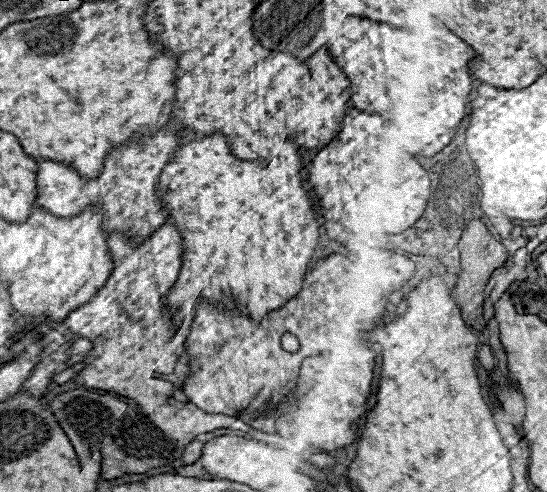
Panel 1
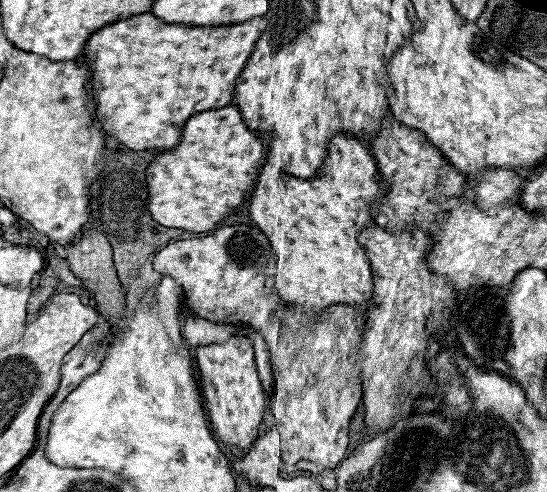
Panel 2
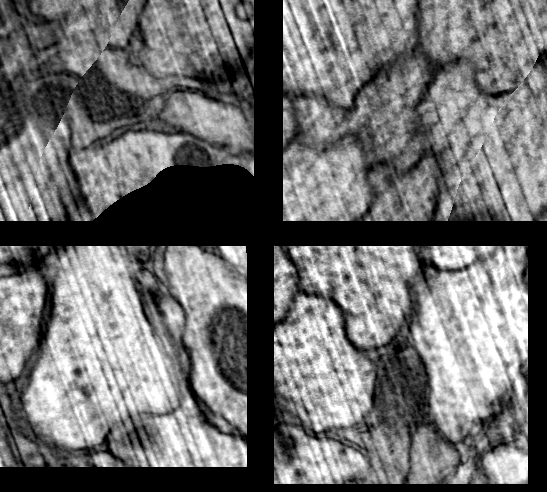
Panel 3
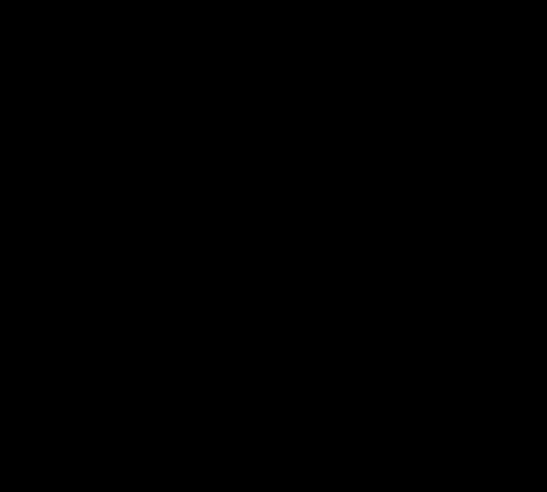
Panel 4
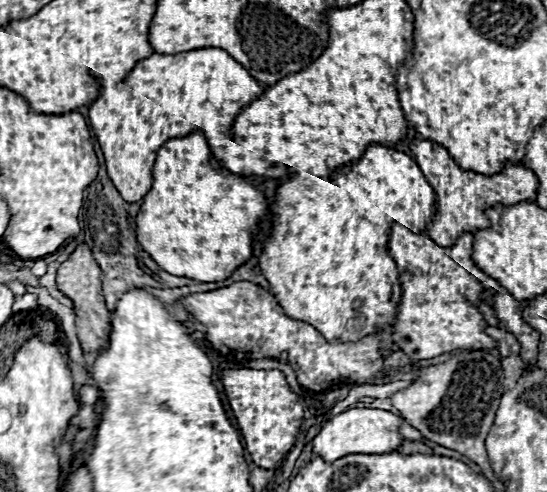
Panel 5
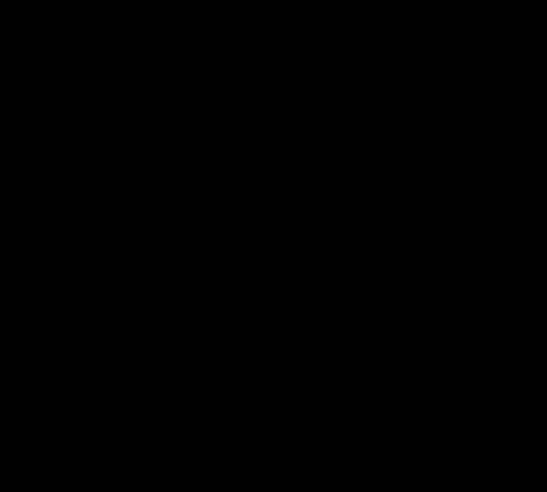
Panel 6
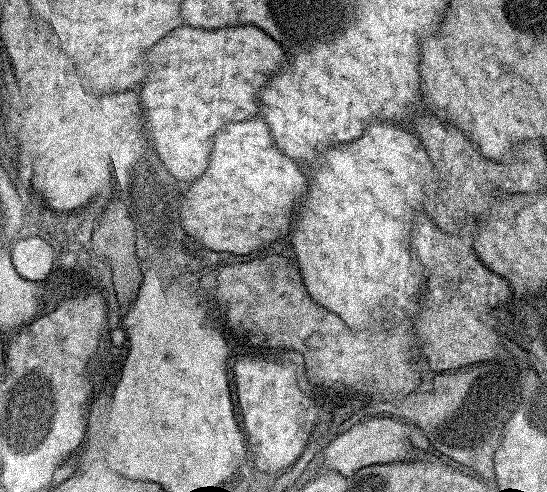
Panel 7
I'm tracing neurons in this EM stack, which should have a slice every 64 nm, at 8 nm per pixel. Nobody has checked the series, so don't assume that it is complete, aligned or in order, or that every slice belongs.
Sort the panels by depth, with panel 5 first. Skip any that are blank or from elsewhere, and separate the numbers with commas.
5, 7, 1, 3, 2

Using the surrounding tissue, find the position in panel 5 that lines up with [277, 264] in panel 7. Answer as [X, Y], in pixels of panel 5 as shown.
[246, 290]

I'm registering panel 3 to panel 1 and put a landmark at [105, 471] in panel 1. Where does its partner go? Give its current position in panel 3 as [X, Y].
[74, 145]

